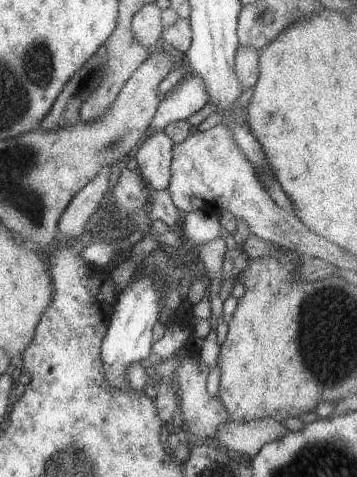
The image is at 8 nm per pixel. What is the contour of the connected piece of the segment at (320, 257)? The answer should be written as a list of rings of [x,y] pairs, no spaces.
[[[217,125],[203,132],[192,131],[179,144],[172,144],[171,180],[167,192],[172,204],[182,215],[201,210],[218,217],[221,212],[245,221],[249,233],[294,251],[297,255],[314,257],[319,264],[339,266],[339,246],[307,229],[294,215],[285,212],[271,200],[258,175],[233,142],[231,132]]]

